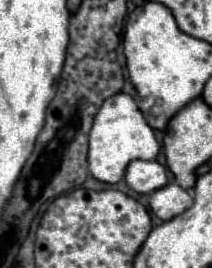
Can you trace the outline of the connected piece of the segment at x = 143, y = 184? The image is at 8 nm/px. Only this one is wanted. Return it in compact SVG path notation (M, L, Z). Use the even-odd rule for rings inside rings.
M133 160L127 168L125 174L125 182L139 194L149 194L157 188L163 188L165 184L169 184L167 178L167 170L163 164L159 164L157 160Z

